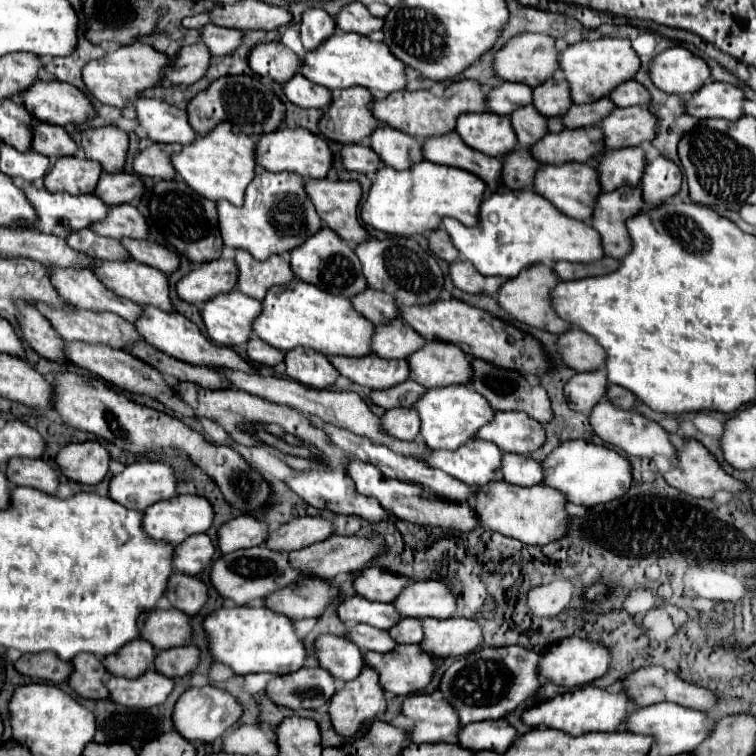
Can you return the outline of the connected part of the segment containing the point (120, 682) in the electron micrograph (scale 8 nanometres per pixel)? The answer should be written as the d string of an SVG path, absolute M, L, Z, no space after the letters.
M154 669L146 671L142 677L136 679L124 679L124 677L104 677L104 685L110 691L110 699L126 705L126 707L156 707L162 705L168 697L168 693L174 687L174 681L170 677L164 677L162 673L156 673Z

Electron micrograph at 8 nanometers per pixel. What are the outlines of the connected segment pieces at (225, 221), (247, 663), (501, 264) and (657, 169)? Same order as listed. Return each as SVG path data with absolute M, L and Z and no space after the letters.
M260 169L246 189L246 201L242 207L218 201L218 227L224 245L244 249L254 259L266 261L270 255L290 253L304 245L308 237L322 229L322 221L304 189L304 177L296 173L270 173Z
M220 607L204 619L202 627L206 633L212 663L222 663L236 675L286 675L304 665L306 647L298 639L292 621L280 613L270 611L268 607Z
M532 189L492 193L480 207L480 223L476 227L462 227L460 221L448 217L442 221L442 229L450 233L462 259L468 259L482 275L498 275L504 279L512 279L524 267L536 263L592 263L604 257L596 229L560 213L560 209Z
M666 157L650 159L640 187L644 191L644 201L650 207L662 205L666 199L674 197L680 191L682 169Z

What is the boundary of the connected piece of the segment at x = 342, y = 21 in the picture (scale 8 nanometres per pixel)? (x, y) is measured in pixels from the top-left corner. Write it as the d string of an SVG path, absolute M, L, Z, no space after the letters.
M354 1L348 7L344 7L338 13L336 23L338 23L338 29L342 29L346 33L358 33L364 37L368 37L374 31L380 31L384 25L384 21L370 15L368 9L360 1Z

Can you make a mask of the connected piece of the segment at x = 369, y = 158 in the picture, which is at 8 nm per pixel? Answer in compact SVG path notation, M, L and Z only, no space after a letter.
M356 143L344 145L342 163L350 171L358 171L358 173L366 173L366 175L372 175L382 167L380 157L368 145L356 145Z

